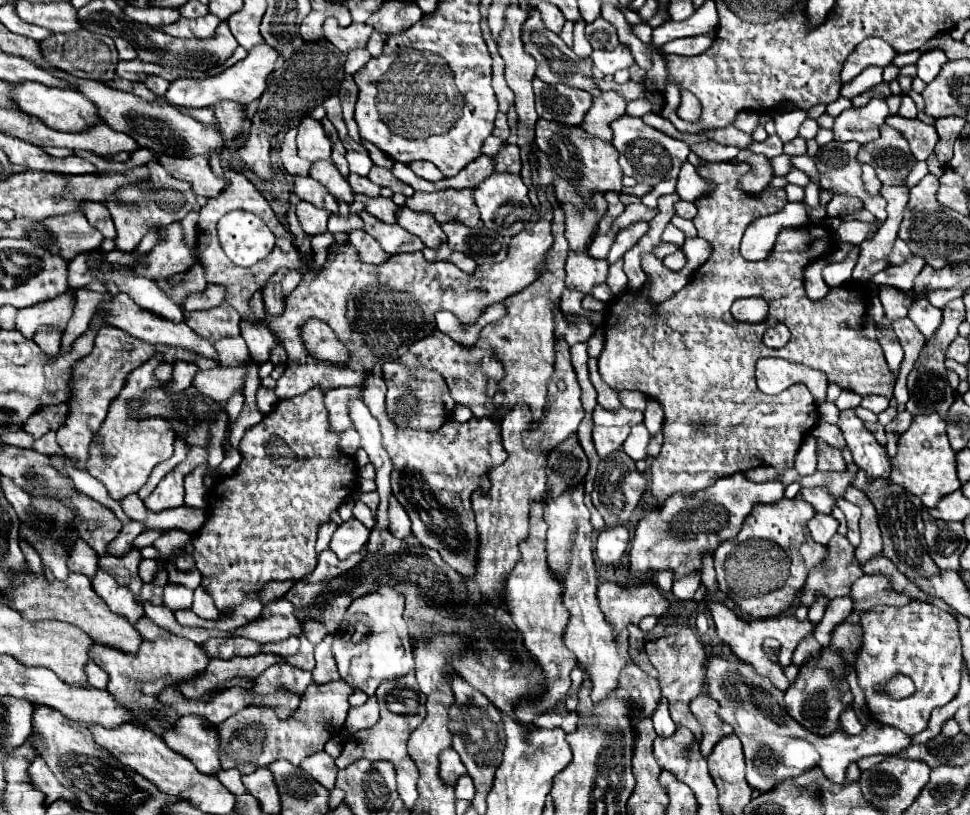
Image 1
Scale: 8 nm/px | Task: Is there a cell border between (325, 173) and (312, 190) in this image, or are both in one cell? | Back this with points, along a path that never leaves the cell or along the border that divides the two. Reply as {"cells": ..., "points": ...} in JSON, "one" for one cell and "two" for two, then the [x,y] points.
{"cells":"two","points":[[309,176],[312,177],[312,179],[319,181],[334,196],[334,199],[337,199],[338,202]]}

